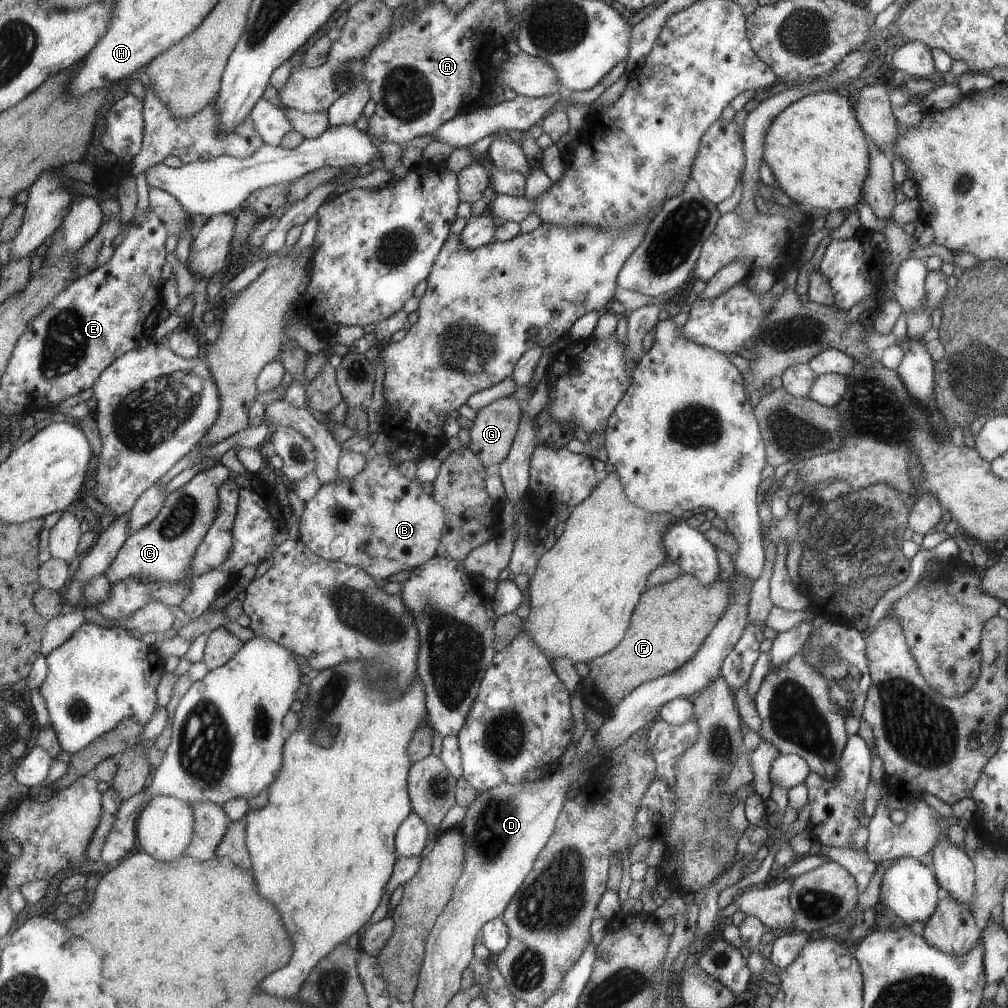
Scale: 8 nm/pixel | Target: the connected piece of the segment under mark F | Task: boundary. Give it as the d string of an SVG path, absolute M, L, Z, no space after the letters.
M682 573L669 582L646 588L619 644L587 663L589 671L581 678L583 686L589 686L591 680L599 698L613 710L639 685L669 674L689 661L726 612L730 598L731 589L723 576L711 582L711 586L703 586L695 575Z

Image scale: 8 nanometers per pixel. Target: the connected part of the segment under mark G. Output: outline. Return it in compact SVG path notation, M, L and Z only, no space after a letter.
M507 396L493 400L477 411L477 415L471 421L471 428L468 429L469 444L467 444L467 448L482 460L483 466L495 470L496 466L510 452L514 434L517 432L521 420L521 408L522 404L519 401Z

